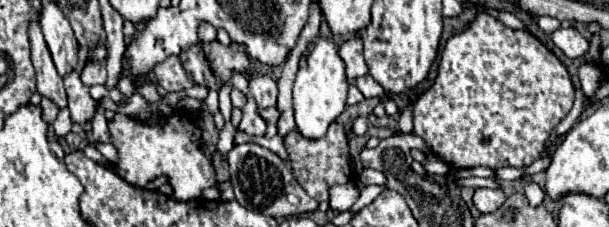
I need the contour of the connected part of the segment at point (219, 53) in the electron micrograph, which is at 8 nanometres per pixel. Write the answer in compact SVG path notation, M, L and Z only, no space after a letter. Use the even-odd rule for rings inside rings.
M219 40L201 42L199 46L185 48L179 56L193 84L205 86L207 90L221 90L233 72L247 74L253 70L251 56L247 56L243 44L235 42L229 46L223 46Z

